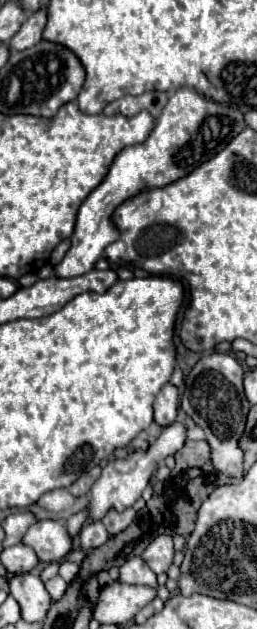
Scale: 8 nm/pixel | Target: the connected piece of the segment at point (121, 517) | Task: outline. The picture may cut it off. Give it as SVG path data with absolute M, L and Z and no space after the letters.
M126 508L124 512L110 510L110 512L108 512L108 514L102 518L102 522L104 522L104 526L106 526L108 534L110 534L110 536L114 536L114 534L118 534L118 532L126 530L126 528L132 524L134 516L136 516L134 508Z

